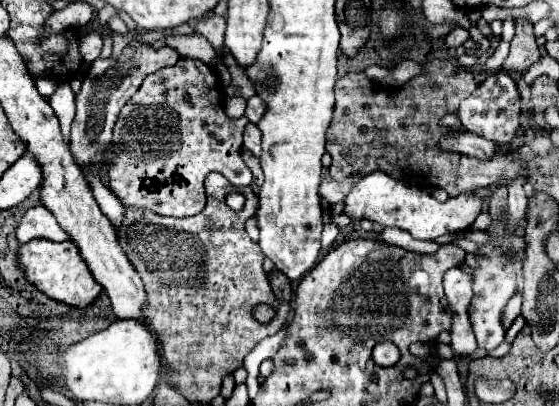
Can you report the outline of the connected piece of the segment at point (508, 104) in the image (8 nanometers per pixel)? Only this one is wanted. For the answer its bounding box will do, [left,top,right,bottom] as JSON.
[457,73,521,145]

